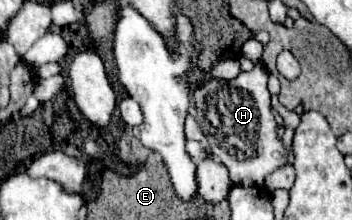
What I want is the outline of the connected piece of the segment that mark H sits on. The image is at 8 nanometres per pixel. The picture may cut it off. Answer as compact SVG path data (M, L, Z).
M259 62L253 66L253 70L241 72L233 80L205 78L193 90L197 122L209 140L211 154L225 164L235 186L265 188L265 178L287 164L289 152L277 136L267 78L269 74Z

